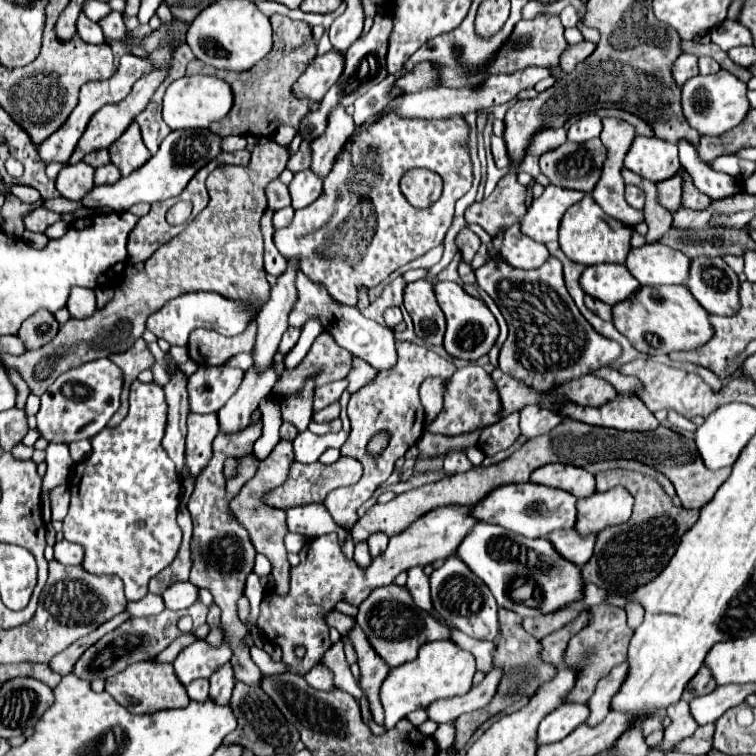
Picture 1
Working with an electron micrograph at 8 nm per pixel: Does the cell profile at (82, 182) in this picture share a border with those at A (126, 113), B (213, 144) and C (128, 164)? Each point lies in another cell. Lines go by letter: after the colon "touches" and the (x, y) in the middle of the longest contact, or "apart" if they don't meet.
A: touches (74, 163)
B: touches (87, 192)
C: apart

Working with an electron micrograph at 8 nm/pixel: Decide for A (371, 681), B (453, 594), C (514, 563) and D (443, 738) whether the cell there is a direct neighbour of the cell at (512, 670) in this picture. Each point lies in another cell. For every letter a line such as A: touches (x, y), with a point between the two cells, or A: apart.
A: apart
B: touches (498, 624)
C: touches (512, 611)
D: touches (454, 736)

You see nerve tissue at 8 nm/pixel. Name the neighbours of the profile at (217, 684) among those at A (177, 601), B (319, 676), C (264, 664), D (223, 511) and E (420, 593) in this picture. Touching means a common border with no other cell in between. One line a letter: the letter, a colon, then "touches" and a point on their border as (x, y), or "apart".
A: apart
B: apart
C: apart
D: touches (233, 672)
E: apart

